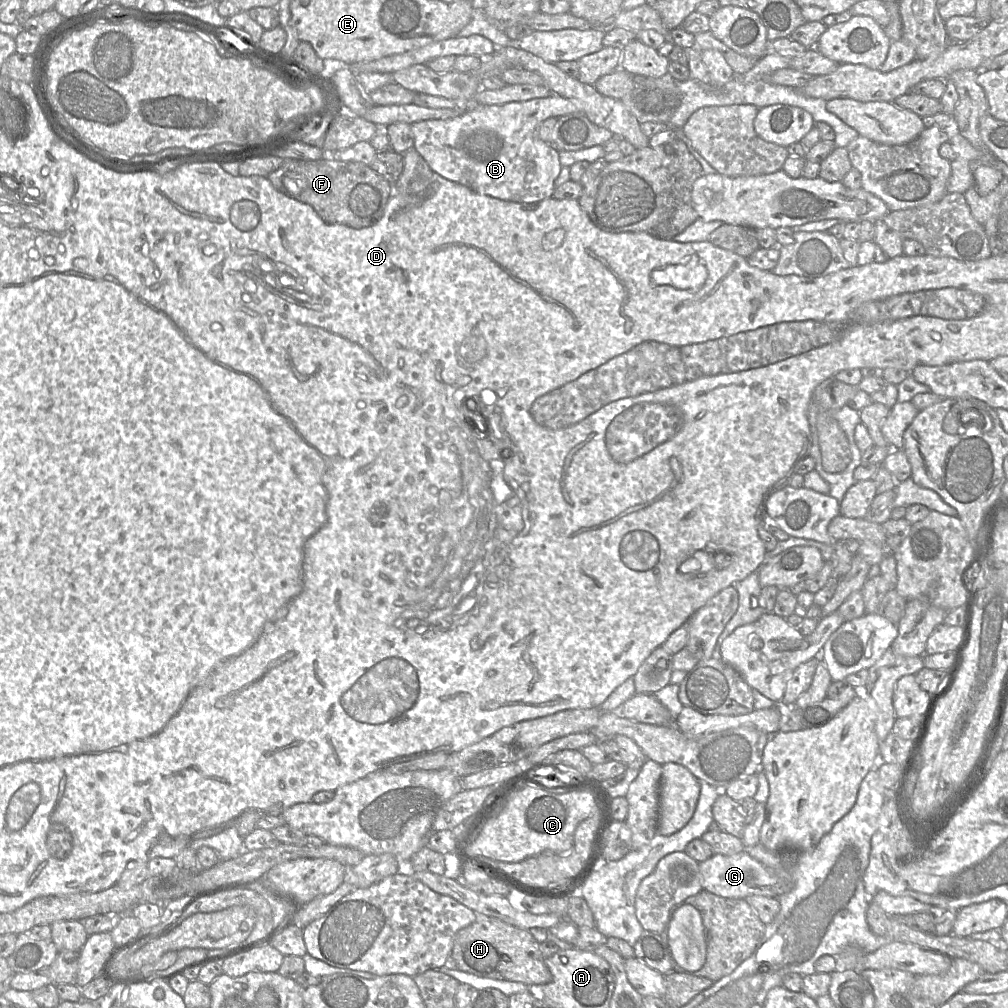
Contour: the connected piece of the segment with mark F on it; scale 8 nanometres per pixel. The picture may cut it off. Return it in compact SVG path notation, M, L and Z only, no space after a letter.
M331 156L318 160L285 159L282 167L267 178L276 190L312 206L325 222L354 229L378 223L393 193L393 185L371 166L361 162L337 161Z

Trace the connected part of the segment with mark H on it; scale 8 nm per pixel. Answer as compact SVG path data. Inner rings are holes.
M478 915L474 923L456 933L450 954L450 964L460 971L483 978L521 982L530 988L552 981L552 974L544 960L540 943L528 930Z

